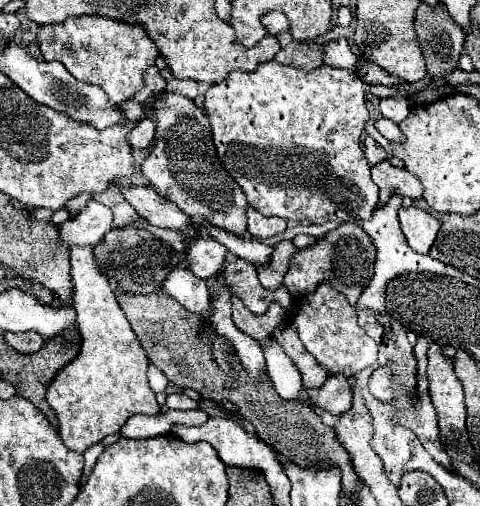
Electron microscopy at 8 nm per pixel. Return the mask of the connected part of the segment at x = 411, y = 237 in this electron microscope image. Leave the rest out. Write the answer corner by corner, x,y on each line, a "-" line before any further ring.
410,205
410,207
400,207
398,209
398,219
402,225
402,233
408,241
408,245
416,251
416,253
428,253
436,233
440,229
440,221
438,217
434,217
432,213

